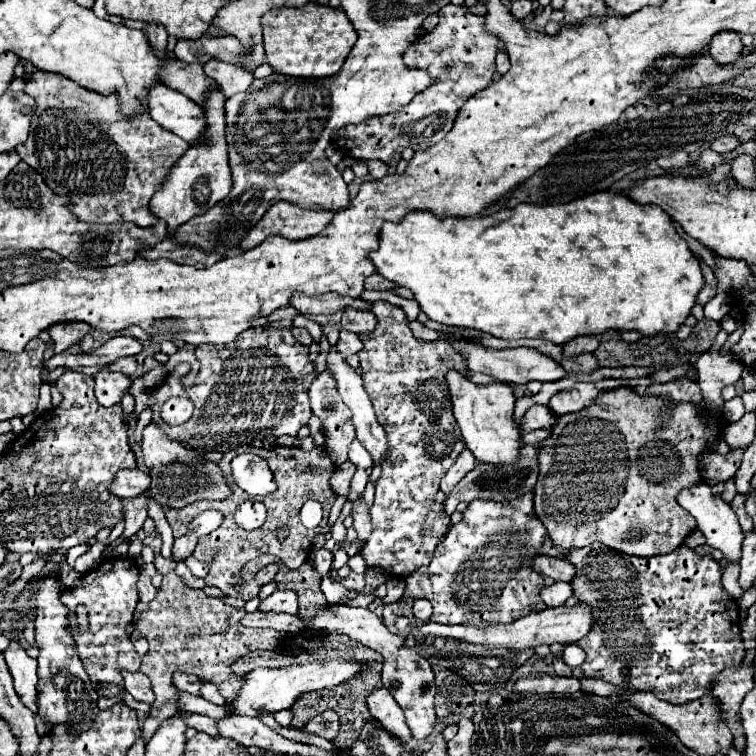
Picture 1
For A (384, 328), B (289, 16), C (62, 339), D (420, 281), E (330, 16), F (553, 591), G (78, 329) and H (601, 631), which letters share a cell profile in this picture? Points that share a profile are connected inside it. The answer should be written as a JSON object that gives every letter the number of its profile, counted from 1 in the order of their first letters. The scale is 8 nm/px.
{"A":1,"B":2,"C":3,"D":4,"E":2,"F":5,"G":3,"H":6}

